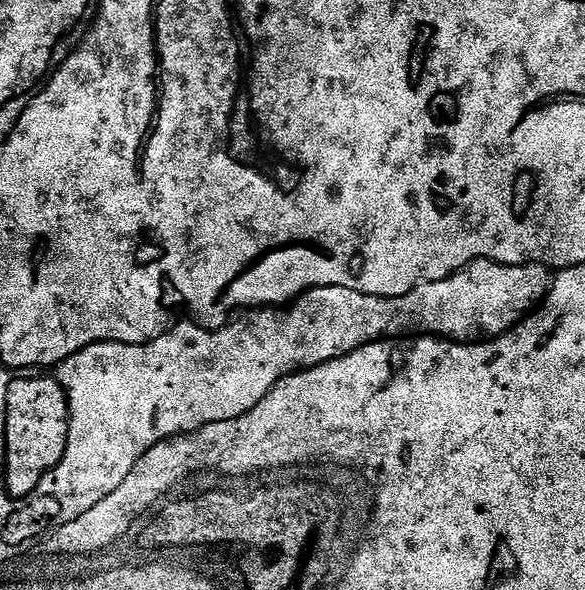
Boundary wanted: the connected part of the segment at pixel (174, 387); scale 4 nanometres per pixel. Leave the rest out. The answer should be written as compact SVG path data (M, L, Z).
M473 261L472 264L465 265L463 269L448 275L444 279L417 285L412 291L408 291L408 295L400 295L399 297L364 295L360 291L348 291L348 287L320 287L319 289L307 289L301 297L294 298L285 307L251 307L249 309L236 307L232 314L232 320L225 325L221 325L218 329L206 329L193 319L182 319L147 345L125 345L119 341L95 341L94 344L84 347L79 353L72 355L67 361L57 366L58 378L64 387L64 391L68 393L68 403L70 404L69 428L66 431L69 436L69 444L65 452L66 458L61 466L55 472L41 479L41 482L54 495L54 499L60 499L60 501L66 503L66 515L75 521L80 519L80 515L84 515L84 511L92 511L92 507L96 507L96 503L100 503L105 497L112 495L112 491L116 491L116 487L120 487L120 483L123 479L126 479L131 466L134 466L147 450L153 447L176 447L184 433L195 433L196 430L208 423L220 423L224 419L236 419L240 415L244 415L244 411L252 411L252 407L256 407L257 403L260 403L260 400L268 395L268 391L285 377L290 377L302 369L311 369L317 365L323 365L332 359L340 359L373 341L385 341L392 337L433 335L463 343L477 343L488 341L492 337L499 337L502 333L508 333L512 326L518 324L523 317L535 308L536 303L541 302L542 298L550 291L551 280L551 270L545 265L501 265L495 261Z

